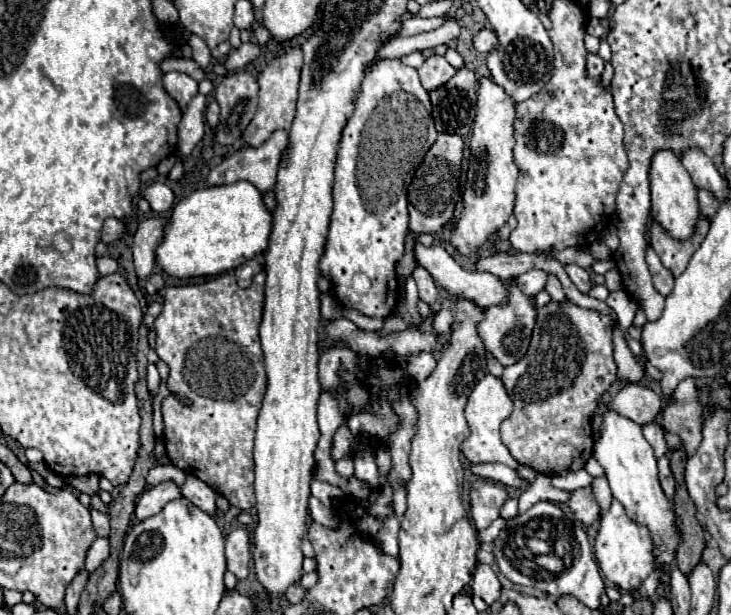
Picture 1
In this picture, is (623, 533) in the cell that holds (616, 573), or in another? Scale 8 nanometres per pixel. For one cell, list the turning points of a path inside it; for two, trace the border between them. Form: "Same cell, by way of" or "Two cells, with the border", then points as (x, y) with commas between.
Same cell, by way of (619, 570), (614, 547)

